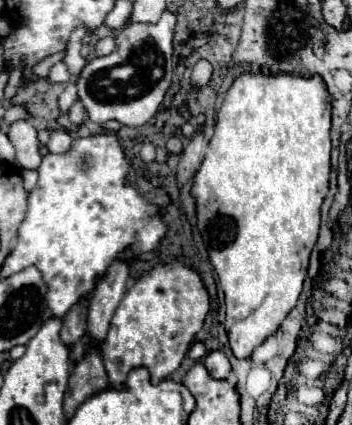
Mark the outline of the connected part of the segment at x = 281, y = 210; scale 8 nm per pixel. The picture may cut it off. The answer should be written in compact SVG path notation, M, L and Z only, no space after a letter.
M245 72L233 82L217 112L215 134L193 180L193 196L197 198L197 228L225 292L229 346L239 360L249 358L279 328L301 294L309 254L317 242L319 208L329 190L329 130L331 96L321 76L305 80L291 74L269 76Z

